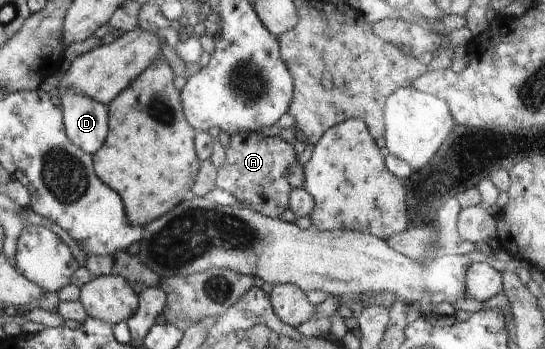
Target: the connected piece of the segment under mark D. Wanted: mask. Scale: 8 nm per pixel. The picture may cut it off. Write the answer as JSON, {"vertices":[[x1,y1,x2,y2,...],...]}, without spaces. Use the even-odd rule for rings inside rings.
{"vertices":[[74,90,64,92,59,98,67,138,84,154,94,155,107,141,109,128,107,107]]}

